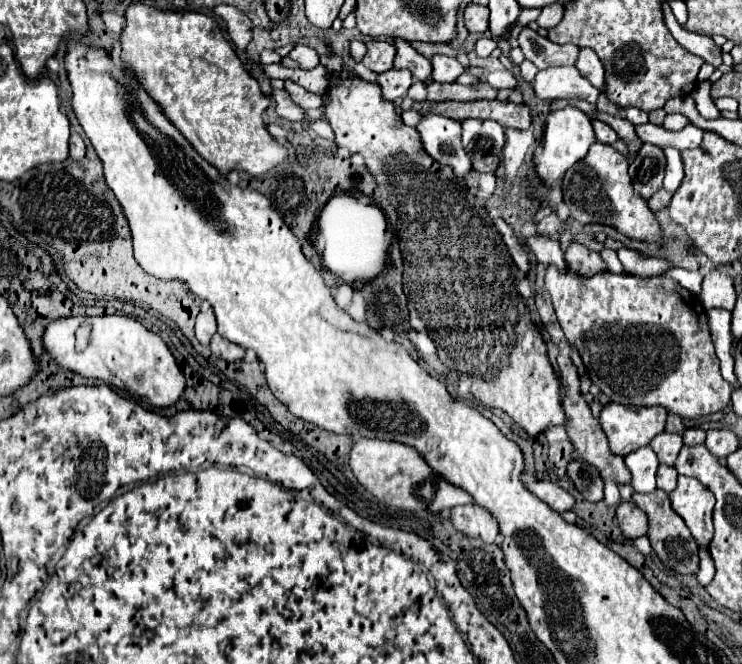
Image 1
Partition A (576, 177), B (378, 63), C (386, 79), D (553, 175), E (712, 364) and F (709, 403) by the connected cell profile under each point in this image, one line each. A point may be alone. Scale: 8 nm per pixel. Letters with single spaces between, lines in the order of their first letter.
A
B
C
D
E F

